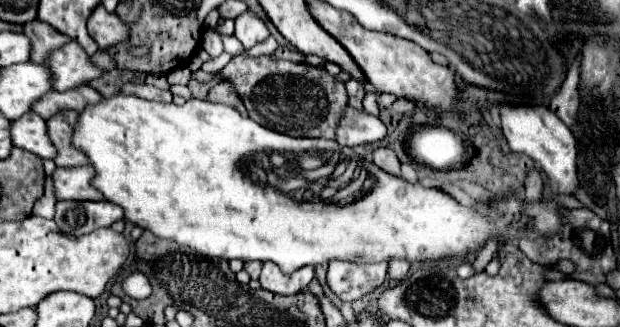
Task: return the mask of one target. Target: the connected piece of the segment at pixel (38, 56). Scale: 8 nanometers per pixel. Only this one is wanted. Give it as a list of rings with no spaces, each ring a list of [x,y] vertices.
[[[34,19],[24,25],[24,35],[30,37],[32,41],[32,61],[34,63],[44,63],[54,49],[60,49],[70,41],[70,37],[58,33],[54,27],[48,23]]]

